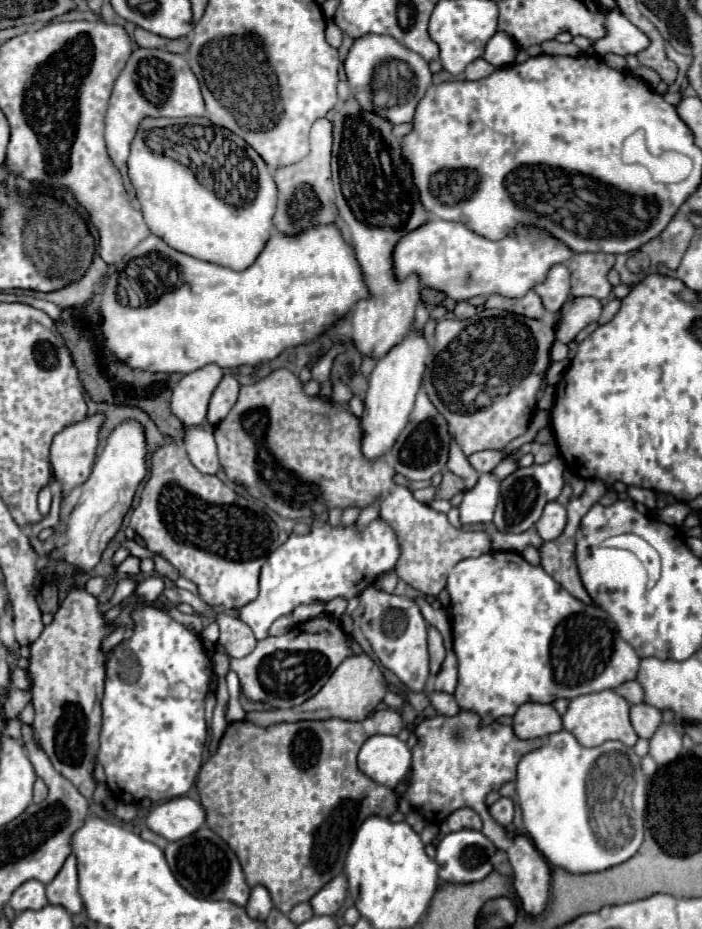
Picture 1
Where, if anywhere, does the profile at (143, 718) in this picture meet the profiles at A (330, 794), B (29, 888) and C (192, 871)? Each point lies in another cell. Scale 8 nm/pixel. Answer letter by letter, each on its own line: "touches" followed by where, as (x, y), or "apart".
A: touches (198, 772)
B: apart
C: apart

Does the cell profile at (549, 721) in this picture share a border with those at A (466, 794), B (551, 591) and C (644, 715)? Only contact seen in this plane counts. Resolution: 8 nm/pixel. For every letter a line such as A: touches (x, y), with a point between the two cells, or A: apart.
A: touches (526, 738)
B: touches (533, 702)
C: apart

